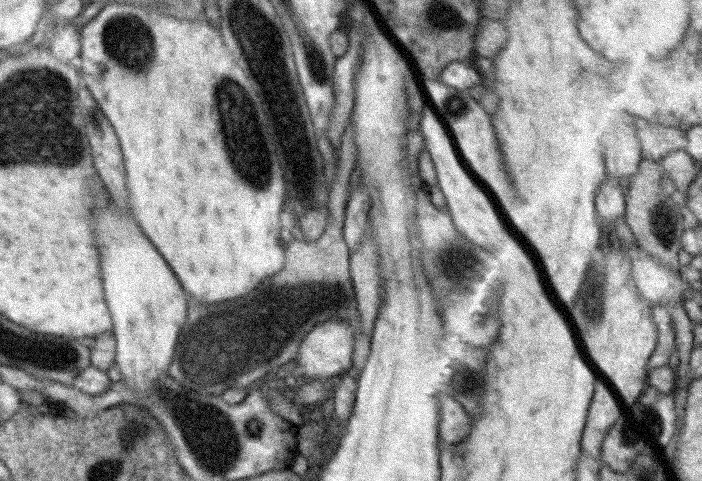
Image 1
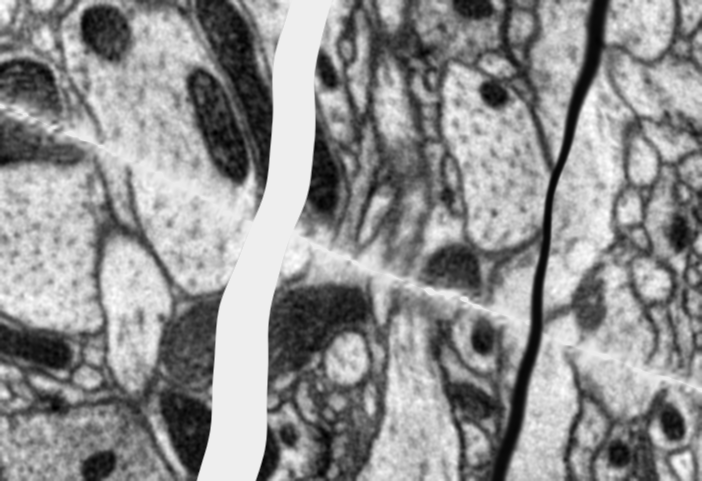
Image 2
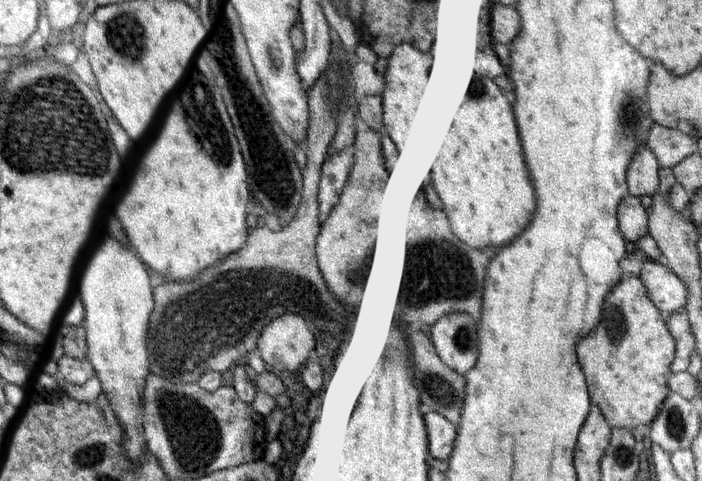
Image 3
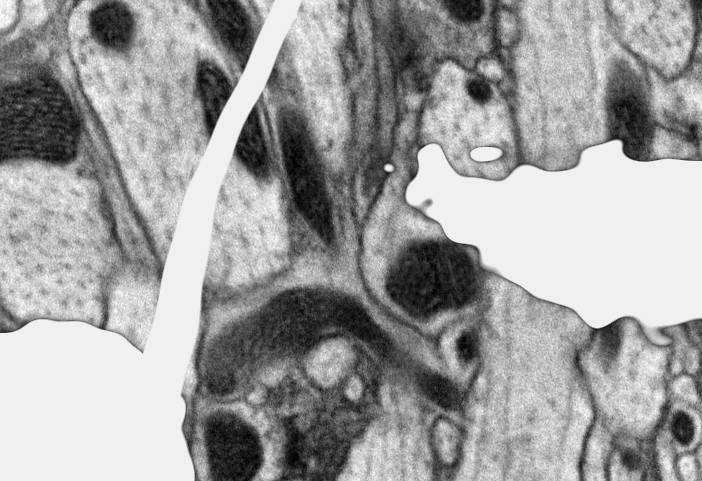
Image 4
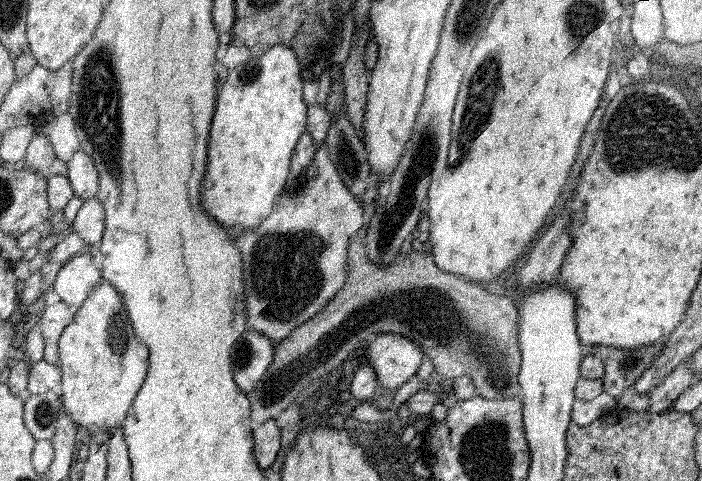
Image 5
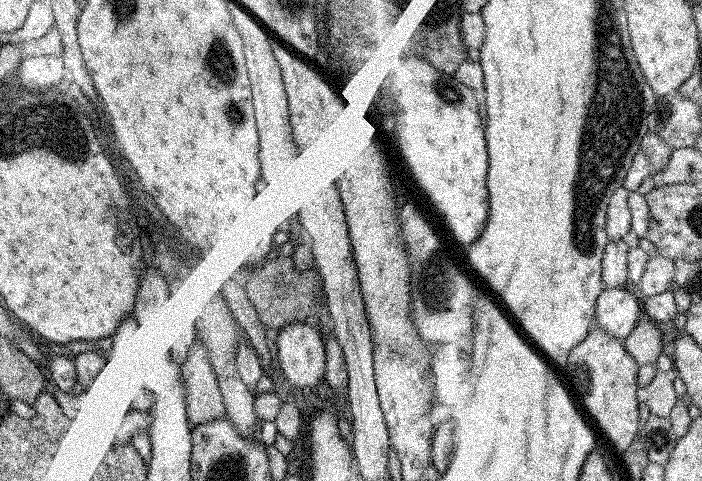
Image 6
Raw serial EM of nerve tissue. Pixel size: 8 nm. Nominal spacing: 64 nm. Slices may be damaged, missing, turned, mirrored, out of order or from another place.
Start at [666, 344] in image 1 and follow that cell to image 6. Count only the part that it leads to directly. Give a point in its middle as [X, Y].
[644, 343]

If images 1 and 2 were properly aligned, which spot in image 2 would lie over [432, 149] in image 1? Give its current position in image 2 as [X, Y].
[458, 157]

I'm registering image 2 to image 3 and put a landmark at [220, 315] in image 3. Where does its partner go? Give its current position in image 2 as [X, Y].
[285, 334]

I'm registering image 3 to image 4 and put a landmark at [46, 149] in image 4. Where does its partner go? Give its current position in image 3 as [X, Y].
[78, 164]

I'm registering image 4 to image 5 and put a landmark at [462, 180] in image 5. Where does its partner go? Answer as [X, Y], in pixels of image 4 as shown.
[245, 179]

